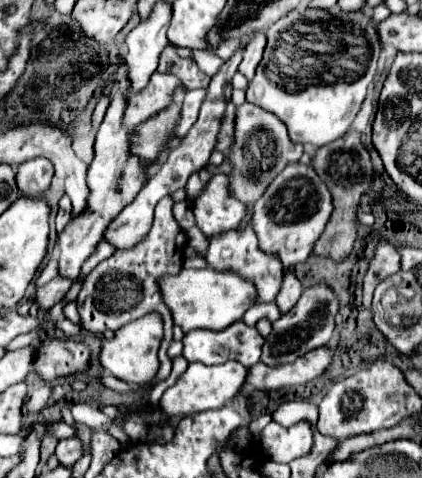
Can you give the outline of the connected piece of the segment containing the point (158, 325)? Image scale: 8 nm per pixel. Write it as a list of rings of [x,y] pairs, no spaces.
[[[148,313],[132,323],[126,323],[124,327],[120,327],[116,331],[116,337],[110,341],[104,341],[102,345],[102,353],[100,353],[100,363],[106,371],[110,371],[112,375],[116,375],[118,379],[126,381],[126,383],[136,383],[136,385],[146,385],[150,383],[158,369],[160,369],[160,361],[158,361],[158,349],[160,349],[160,341],[164,335],[164,323],[162,317],[156,313]]]

